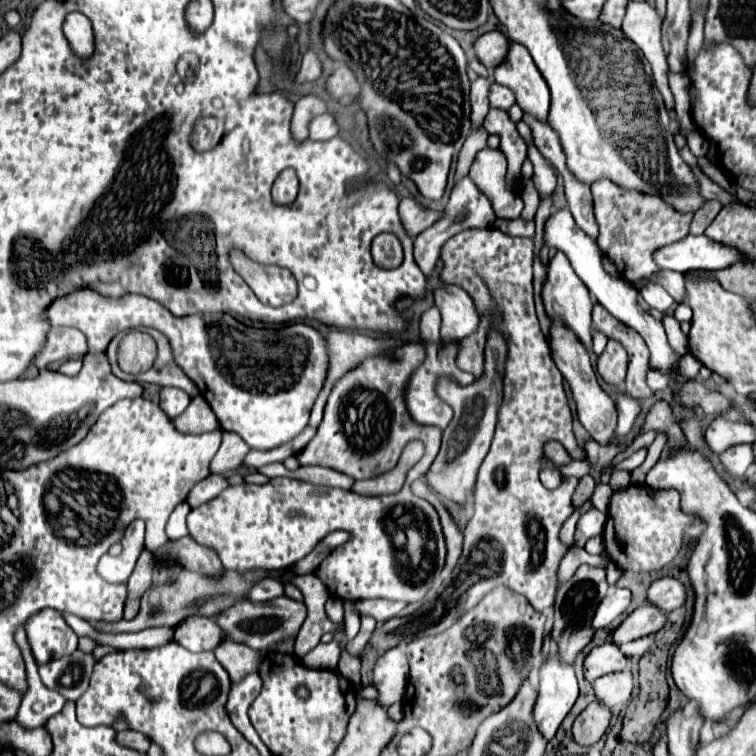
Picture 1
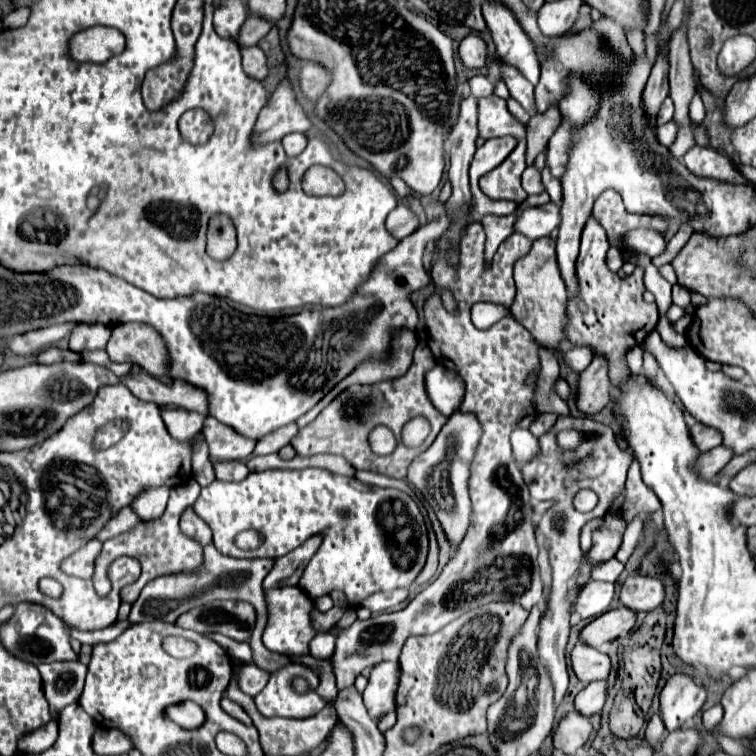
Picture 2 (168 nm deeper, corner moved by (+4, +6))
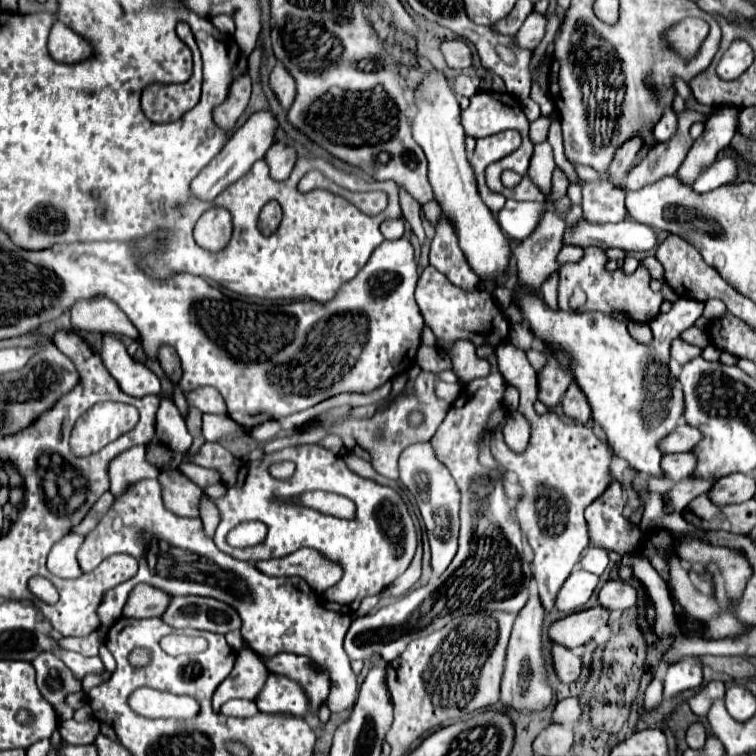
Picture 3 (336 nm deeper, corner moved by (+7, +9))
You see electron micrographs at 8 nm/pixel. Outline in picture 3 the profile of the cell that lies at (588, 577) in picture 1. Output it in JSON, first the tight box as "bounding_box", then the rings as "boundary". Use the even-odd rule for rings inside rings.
{"bounding_box":[586,479,643,554],"boundary":[[[612,479],[612,485],[586,509],[586,521],[590,529],[590,539],[619,554],[631,554],[640,548],[643,532],[638,526],[633,526],[624,515],[624,491],[620,481]]]}

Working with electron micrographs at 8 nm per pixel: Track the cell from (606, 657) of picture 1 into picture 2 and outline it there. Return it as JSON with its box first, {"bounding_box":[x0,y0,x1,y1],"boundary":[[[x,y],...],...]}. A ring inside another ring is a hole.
{"bounding_box":[571,642,611,684],"boundary":[[[577,642],[571,652],[571,666],[577,674],[577,678],[585,684],[593,680],[605,680],[611,672],[611,660],[607,654]]]}

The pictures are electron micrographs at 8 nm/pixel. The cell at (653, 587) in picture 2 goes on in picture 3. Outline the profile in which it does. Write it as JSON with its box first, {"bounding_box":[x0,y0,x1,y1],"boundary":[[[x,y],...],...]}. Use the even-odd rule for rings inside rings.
{"bounding_box":[598,581,636,611],"boundary":[[[608,581],[598,593],[598,605],[608,611],[624,611],[636,605],[636,589],[626,581]]]}

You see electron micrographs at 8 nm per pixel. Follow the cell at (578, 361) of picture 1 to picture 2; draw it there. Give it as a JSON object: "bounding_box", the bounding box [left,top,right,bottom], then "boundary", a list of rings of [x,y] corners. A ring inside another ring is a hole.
{"bounding_box":[511,238,567,352],"boundary":[[[551,238],[535,240],[531,252],[515,264],[515,284],[517,296],[511,306],[513,316],[533,334],[541,348],[559,352],[561,344],[567,340],[567,290],[555,262],[555,242]]]}

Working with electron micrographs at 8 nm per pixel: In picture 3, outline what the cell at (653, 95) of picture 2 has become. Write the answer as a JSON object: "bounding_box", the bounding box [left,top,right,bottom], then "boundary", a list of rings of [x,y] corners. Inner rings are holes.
{"bounding_box":[608,139,642,189],"boundary":[[[630,139],[630,141],[626,141],[626,143],[616,151],[616,157],[614,157],[614,161],[612,161],[610,169],[608,169],[608,175],[610,175],[608,181],[610,181],[612,185],[618,185],[618,187],[622,189],[622,179],[626,177],[628,169],[632,167],[632,163],[634,163],[634,159],[636,159],[640,147],[642,147],[642,141],[640,141],[640,139]]]}

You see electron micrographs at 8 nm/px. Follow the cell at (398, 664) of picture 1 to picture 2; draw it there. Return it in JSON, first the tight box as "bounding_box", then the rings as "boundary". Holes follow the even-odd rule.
{"bounding_box":[363,662,399,720],"boundary":[[[379,662],[371,668],[363,702],[373,720],[395,710],[395,692],[399,686],[399,662]]]}

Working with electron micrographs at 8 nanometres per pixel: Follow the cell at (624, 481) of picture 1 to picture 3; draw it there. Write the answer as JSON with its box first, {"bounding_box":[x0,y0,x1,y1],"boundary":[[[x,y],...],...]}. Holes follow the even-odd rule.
{"bounding_box":[490,341,610,611],"boundary":[[[504,341],[496,349],[496,359],[500,373],[508,385],[514,385],[520,391],[520,413],[524,413],[532,423],[530,445],[522,455],[512,453],[500,431],[494,431],[490,437],[490,449],[494,459],[508,471],[518,475],[522,487],[522,497],[516,505],[516,517],[520,529],[526,531],[526,539],[534,551],[534,579],[538,583],[540,599],[546,611],[554,607],[554,599],[572,567],[580,559],[582,549],[588,547],[588,525],[584,521],[584,509],[604,493],[610,485],[610,455],[608,445],[594,434],[594,422],[585,424],[566,423],[554,411],[546,415],[536,415],[532,403],[536,393],[536,371],[526,359],[526,353],[514,347],[510,341]]]}

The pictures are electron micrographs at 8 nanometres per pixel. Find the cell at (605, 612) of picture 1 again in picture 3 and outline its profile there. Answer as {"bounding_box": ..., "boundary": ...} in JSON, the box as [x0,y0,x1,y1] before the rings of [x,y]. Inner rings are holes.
{"bounding_box":[556,569,598,613],"boundary":[[[582,569],[572,571],[568,581],[564,581],[560,593],[556,595],[556,609],[560,609],[562,613],[574,613],[584,609],[596,585],[598,585],[598,575]]]}

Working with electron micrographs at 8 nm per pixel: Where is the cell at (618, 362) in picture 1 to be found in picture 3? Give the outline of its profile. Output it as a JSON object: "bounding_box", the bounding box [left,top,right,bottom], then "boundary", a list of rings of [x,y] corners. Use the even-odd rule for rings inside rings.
{"bounding_box":[562,383,590,423],"boundary":[[[572,383],[568,387],[568,391],[562,399],[562,409],[564,409],[564,415],[574,419],[576,423],[588,423],[590,421],[590,405],[576,383]]]}

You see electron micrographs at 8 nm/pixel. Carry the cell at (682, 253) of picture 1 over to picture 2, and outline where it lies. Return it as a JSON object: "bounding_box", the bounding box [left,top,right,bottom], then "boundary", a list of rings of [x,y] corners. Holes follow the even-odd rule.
{"bounding_box":[625,228,667,258],"boundary":[[[643,228],[633,230],[625,236],[625,242],[627,246],[635,248],[639,254],[647,254],[649,258],[661,256],[667,250],[665,238],[655,230],[643,230]]]}

